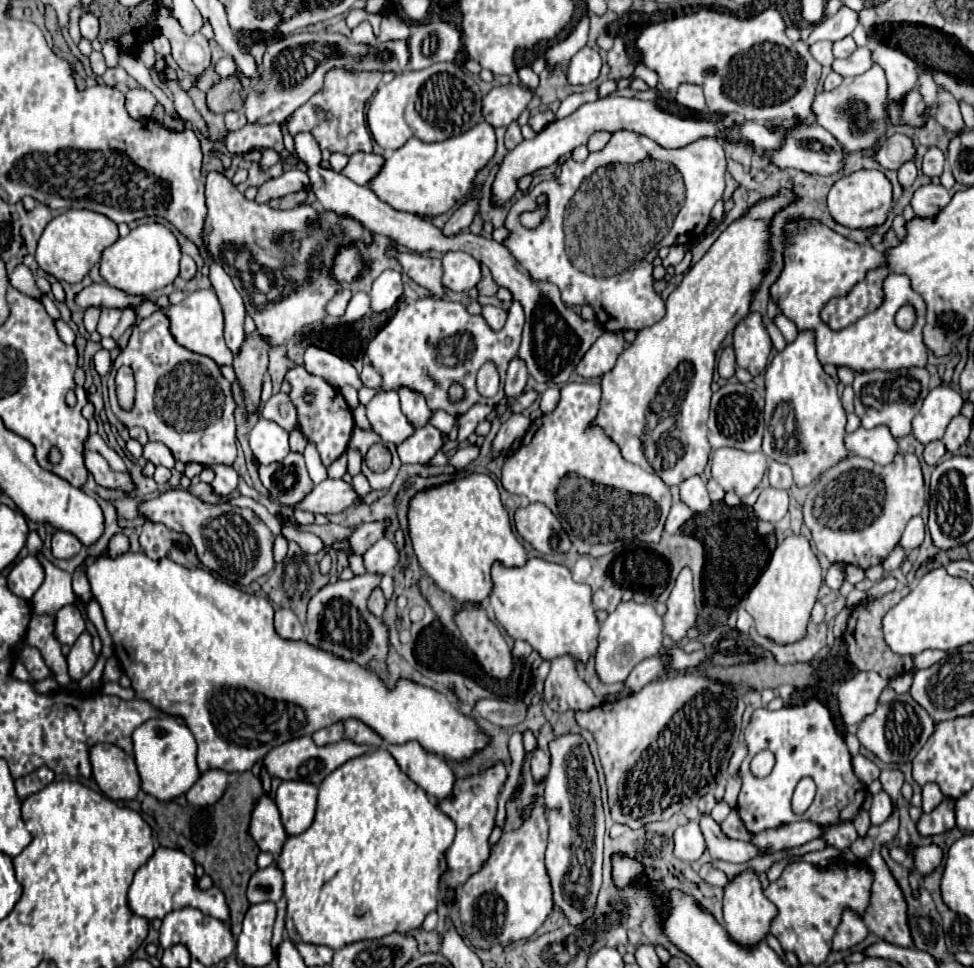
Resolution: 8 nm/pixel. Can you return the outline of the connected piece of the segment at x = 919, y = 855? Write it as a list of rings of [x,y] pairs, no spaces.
[[[936,845],[914,849],[914,873],[910,877],[910,885],[912,885],[914,893],[916,893],[918,885],[922,883],[922,875],[934,871],[936,865],[940,863],[940,859],[942,859],[942,849]]]

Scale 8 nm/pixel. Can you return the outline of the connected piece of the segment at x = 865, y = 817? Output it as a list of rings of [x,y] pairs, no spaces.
[[[860,811],[860,815],[856,815],[856,819],[852,821],[854,823],[854,827],[856,827],[856,831],[860,833],[860,835],[866,835],[866,831],[870,829],[870,815],[868,815],[868,811]]]

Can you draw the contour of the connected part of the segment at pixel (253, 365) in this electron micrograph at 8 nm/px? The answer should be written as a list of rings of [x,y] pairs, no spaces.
[[[256,333],[252,337],[246,337],[240,355],[236,355],[232,363],[236,379],[242,387],[242,395],[252,401],[254,409],[258,409],[260,405],[260,389],[268,369],[268,349],[268,343],[264,343]]]

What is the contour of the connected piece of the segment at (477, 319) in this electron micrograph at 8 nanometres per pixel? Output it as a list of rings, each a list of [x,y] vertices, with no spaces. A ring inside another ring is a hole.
[[[424,297],[414,303],[400,305],[390,323],[370,341],[366,355],[370,363],[382,373],[384,389],[410,387],[426,397],[432,411],[442,409],[458,417],[464,415],[474,403],[496,406],[506,398],[506,367],[510,359],[518,355],[522,327],[524,307],[520,301],[512,301],[506,325],[500,331],[494,331],[488,327],[482,315],[470,315],[462,303],[438,297]],[[486,361],[492,361],[500,373],[499,391],[490,399],[484,399],[476,391],[476,373]],[[454,383],[460,383],[464,387],[462,401],[450,401],[448,397],[448,389]]]

